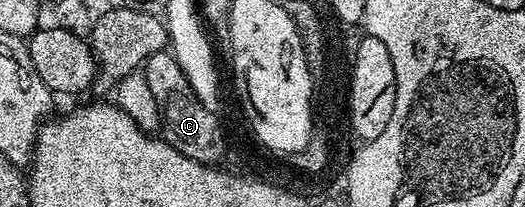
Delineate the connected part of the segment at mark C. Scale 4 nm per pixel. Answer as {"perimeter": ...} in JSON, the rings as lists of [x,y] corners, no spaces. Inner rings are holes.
{"perimeter":[[[169,48],[156,52],[147,58],[144,64],[144,72],[148,79],[148,88],[156,99],[158,108],[158,123],[160,136],[180,155],[188,155],[188,159],[196,159],[202,165],[214,165],[221,159],[226,151],[226,137],[222,134],[223,122],[218,113],[208,111],[196,91],[192,89],[180,63],[177,62]]]}

